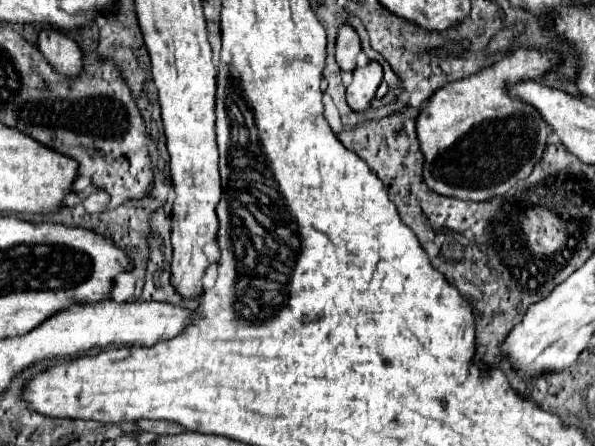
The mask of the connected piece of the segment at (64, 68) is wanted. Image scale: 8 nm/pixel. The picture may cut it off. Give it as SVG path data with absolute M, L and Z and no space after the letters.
M54 29L42 31L38 37L38 49L60 75L78 77L78 73L82 73L82 51L68 35Z

